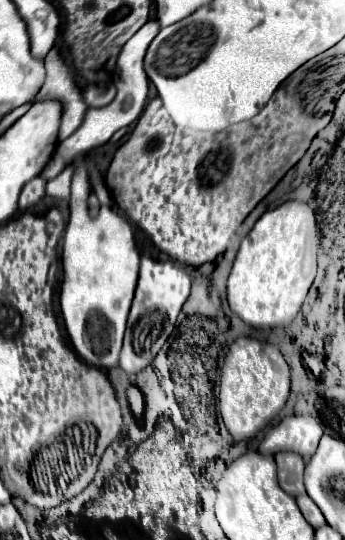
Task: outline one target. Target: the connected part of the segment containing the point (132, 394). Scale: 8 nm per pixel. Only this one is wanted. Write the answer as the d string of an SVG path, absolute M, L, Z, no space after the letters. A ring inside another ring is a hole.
M128 387L128 403L130 403L132 413L136 417L140 417L144 411L144 399L142 399L142 393L138 391L138 387Z

